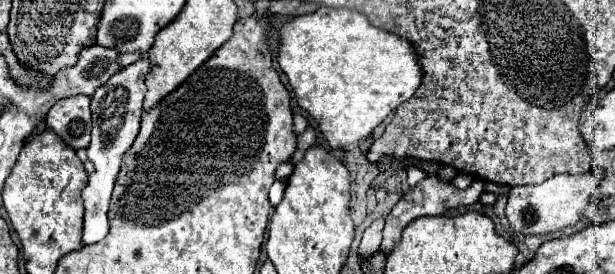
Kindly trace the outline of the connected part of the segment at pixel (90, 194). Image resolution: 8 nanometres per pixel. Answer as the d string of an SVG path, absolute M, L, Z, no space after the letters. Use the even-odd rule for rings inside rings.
M148 58L134 62L132 66L122 68L114 74L104 86L100 86L92 96L92 142L88 146L88 160L96 166L88 178L86 188L82 190L84 200L84 230L82 230L82 246L100 242L110 228L108 222L108 204L114 190L116 176L122 166L124 152L132 146L140 130L142 116L142 100L144 100L144 76L150 72Z

